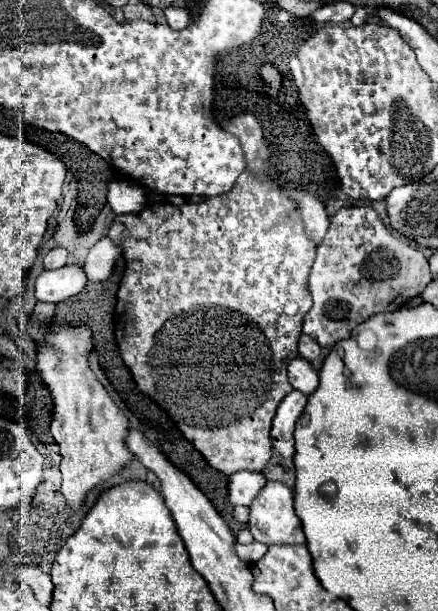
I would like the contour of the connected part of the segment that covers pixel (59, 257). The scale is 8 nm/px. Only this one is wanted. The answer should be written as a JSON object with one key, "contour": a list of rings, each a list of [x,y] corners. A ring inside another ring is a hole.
{"contour":[[[54,248],[44,256],[44,268],[46,270],[58,270],[60,266],[68,264],[68,252],[64,248]]]}

